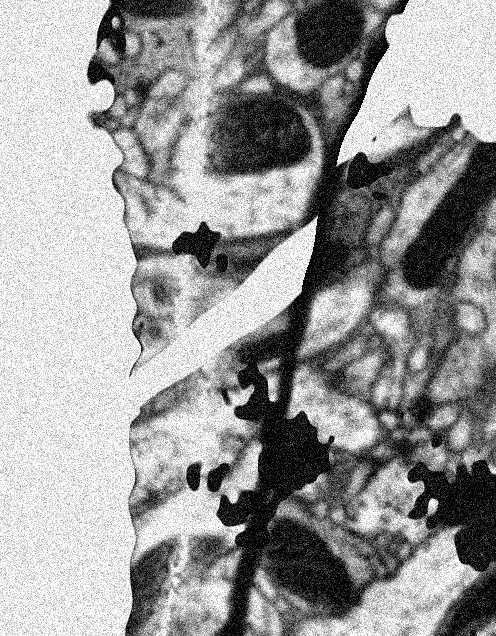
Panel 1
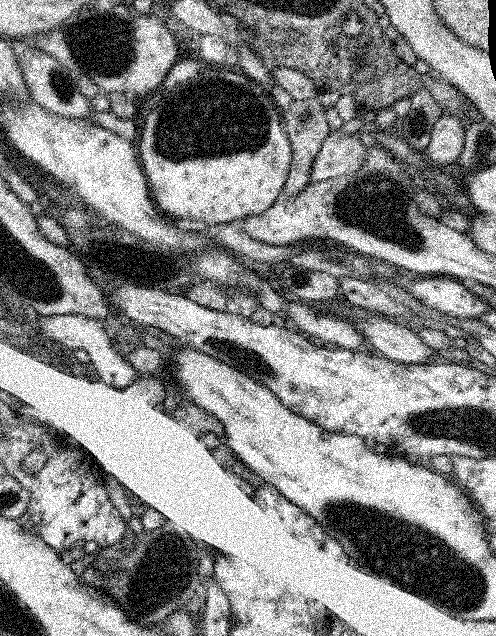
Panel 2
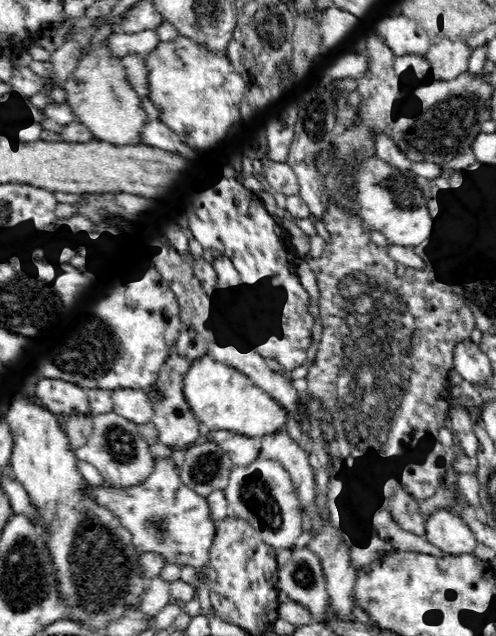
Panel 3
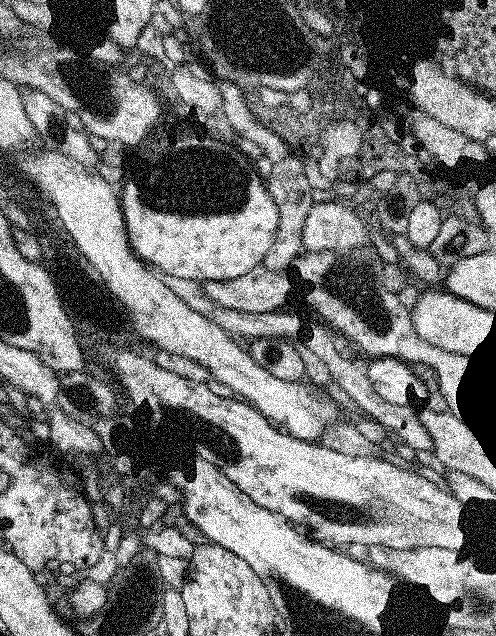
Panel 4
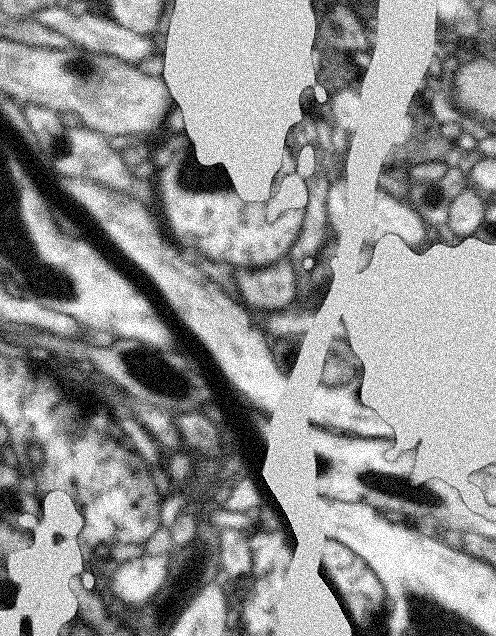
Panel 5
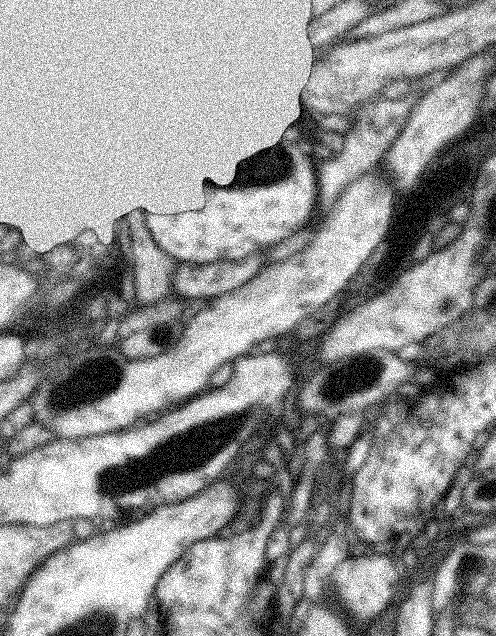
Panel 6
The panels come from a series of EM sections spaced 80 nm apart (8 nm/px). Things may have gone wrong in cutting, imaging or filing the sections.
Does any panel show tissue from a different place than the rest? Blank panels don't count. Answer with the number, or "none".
3

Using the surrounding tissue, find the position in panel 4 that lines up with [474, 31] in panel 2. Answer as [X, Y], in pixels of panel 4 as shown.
[460, 113]

